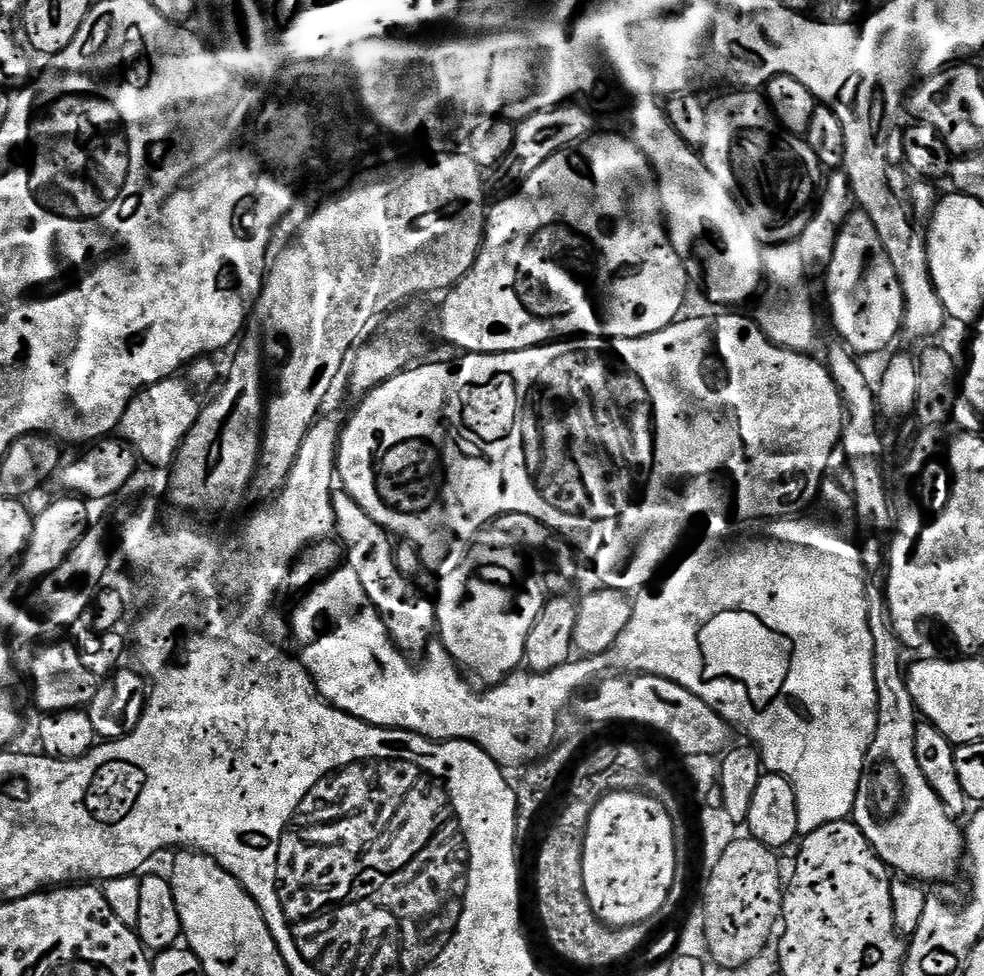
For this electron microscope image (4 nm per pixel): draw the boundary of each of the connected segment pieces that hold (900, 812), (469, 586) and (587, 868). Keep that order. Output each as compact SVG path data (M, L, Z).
M883 595L868 597L868 621L870 634L874 642L874 686L876 687L876 734L864 759L864 773L858 786L856 801L852 807L851 819L860 827L862 834L870 842L870 846L888 865L893 873L917 882L928 880L948 880L960 868L960 859L966 856L966 836L958 825L957 817L949 812L926 782L926 774L922 774L922 766L918 766L918 758L914 754L914 738L918 713L916 704L908 689L906 663L900 657L902 645L892 629L892 621L888 619L886 600Z
M482 544L473 547L454 574L443 576L439 581L440 593L434 596L434 603L439 643L469 677L477 676L481 685L491 686L505 680L524 664L526 638L530 630L534 630L534 622L544 609L546 595L543 586L524 569L524 560L514 549Z
M609 791L590 814L580 873L589 906L609 928L633 928L663 913L676 877L674 825L664 804L642 791Z

